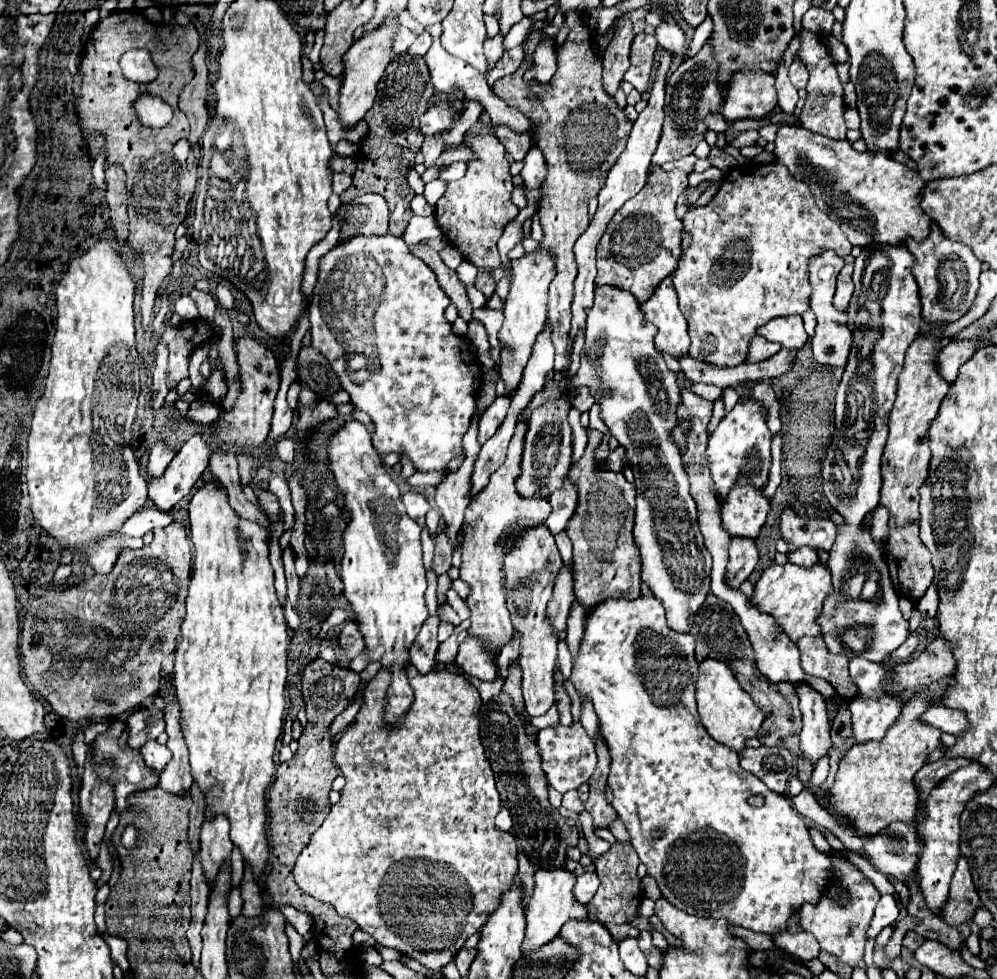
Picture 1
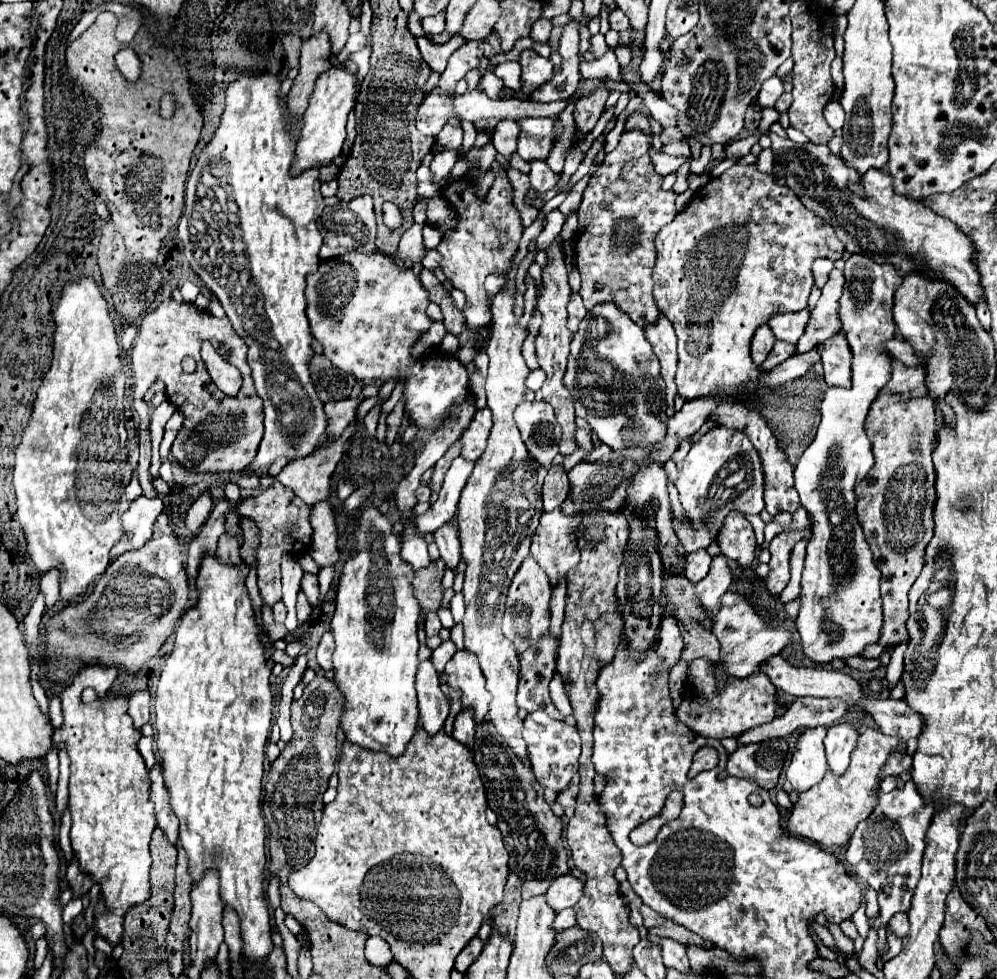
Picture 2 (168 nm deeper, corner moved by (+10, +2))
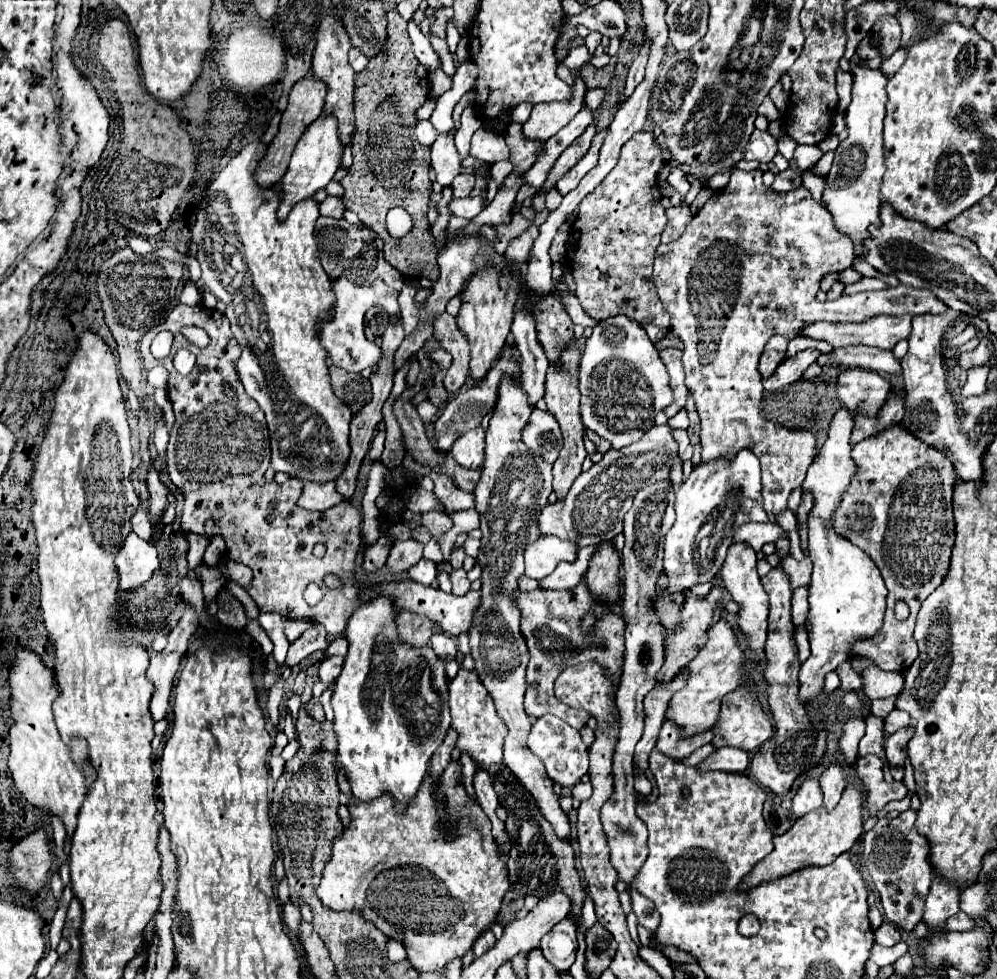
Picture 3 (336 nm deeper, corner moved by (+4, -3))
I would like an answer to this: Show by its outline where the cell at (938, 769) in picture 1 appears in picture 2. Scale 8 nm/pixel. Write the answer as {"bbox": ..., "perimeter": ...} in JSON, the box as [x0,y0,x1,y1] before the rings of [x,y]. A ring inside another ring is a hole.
{"bbox":[846,780,934,931],"perimeter":[[[910,780],[904,784],[904,788],[880,794],[874,812],[856,828],[846,852],[846,860],[854,868],[854,872],[878,894],[880,915],[868,919],[870,928],[878,931],[890,922],[894,914],[908,912],[914,888],[920,880],[922,854],[926,848],[924,838],[932,816],[934,806],[924,802],[916,784]]]}

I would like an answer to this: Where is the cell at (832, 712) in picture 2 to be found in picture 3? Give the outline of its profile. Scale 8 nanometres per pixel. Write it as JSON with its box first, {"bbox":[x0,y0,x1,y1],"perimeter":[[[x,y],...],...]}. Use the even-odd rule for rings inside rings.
{"bbox":[698,747,752,773],"perimeter":[[[720,747],[716,749],[708,759],[704,759],[698,769],[718,769],[718,771],[730,771],[730,773],[744,773],[746,765],[750,763],[752,751],[744,751],[738,747]]]}

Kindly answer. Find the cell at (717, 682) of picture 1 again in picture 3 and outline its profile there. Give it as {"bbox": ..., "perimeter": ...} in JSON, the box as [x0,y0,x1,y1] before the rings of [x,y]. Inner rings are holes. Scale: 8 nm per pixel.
{"bbox":[712,685,774,751],"perimeter":[[[742,685],[742,687],[734,689],[732,693],[728,693],[724,697],[722,709],[720,709],[720,717],[718,717],[716,725],[712,727],[712,733],[714,733],[712,743],[716,747],[732,745],[732,747],[742,747],[746,751],[752,751],[752,749],[760,747],[764,741],[768,741],[774,735],[772,721],[770,721],[768,713],[762,709],[758,693],[754,691],[752,685]]]}

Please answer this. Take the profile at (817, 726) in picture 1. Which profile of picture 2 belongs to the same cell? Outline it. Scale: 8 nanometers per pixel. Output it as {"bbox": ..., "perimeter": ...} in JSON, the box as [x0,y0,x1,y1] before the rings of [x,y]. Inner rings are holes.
{"bbox":[786,726,828,794],"perimeter":[[[820,726],[820,728],[808,728],[798,740],[798,750],[786,772],[788,782],[798,794],[816,786],[828,770],[824,744],[822,744],[824,736],[826,736],[826,728]]]}

